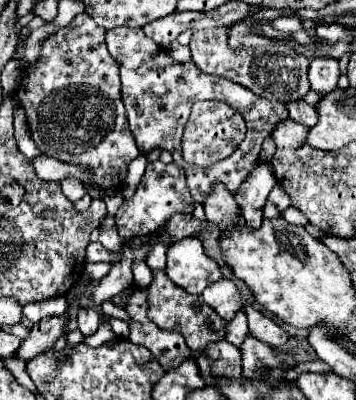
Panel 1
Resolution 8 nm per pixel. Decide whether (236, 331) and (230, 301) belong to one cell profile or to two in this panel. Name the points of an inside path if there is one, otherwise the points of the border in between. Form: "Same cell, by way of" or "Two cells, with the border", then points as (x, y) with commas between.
Two cells, with the border (227, 321), (229, 321), (231, 318), (234, 318), (234, 315), (238, 313), (239, 310), (244, 309)

